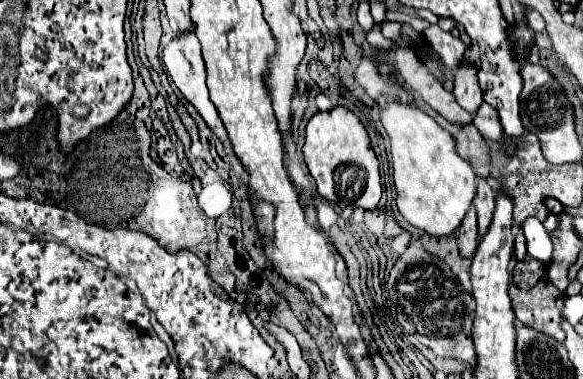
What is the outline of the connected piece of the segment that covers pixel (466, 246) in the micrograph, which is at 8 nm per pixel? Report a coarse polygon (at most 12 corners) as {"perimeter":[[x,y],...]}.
{"perimeter":[[475,207],[459,225],[457,243],[463,257],[477,247]]}

